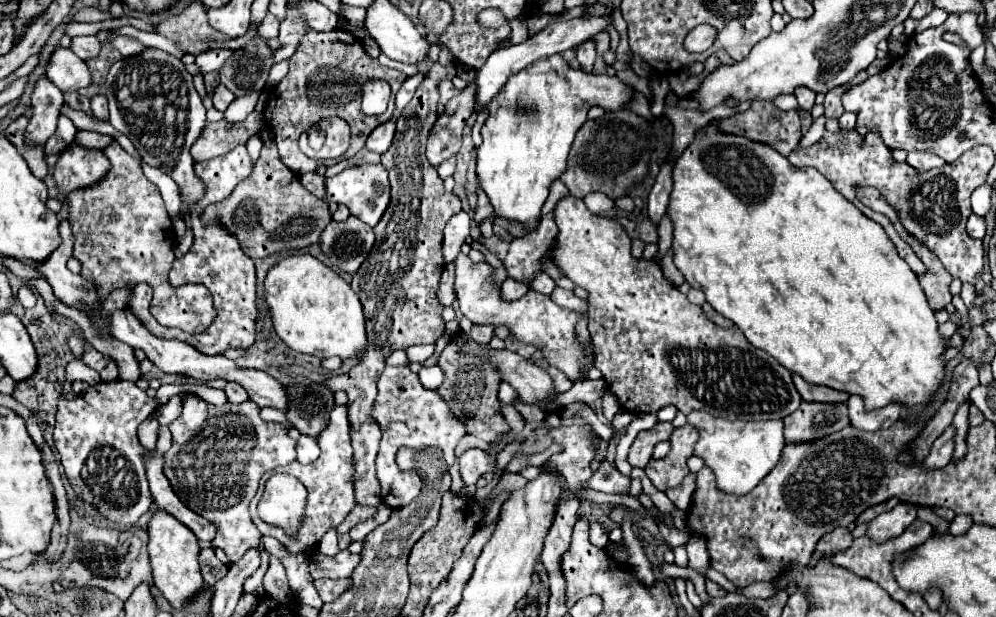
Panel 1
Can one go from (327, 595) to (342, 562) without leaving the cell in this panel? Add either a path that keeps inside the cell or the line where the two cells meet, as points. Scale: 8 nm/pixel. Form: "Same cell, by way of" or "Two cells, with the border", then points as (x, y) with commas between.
Two cells, with the border (314, 580), (322, 578), (350, 578)

